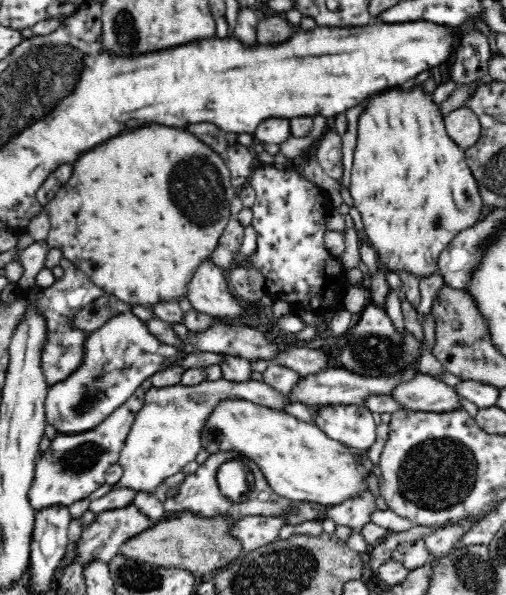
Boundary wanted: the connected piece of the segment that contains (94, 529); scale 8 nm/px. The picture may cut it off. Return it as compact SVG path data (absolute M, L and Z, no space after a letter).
M134 503L100 513L90 525L84 527L80 539L73 546L73 559L76 559L76 563L78 563L77 568L94 560L108 563L114 555L119 553L119 547L125 541L145 529L154 527L155 523L155 520L140 512Z

